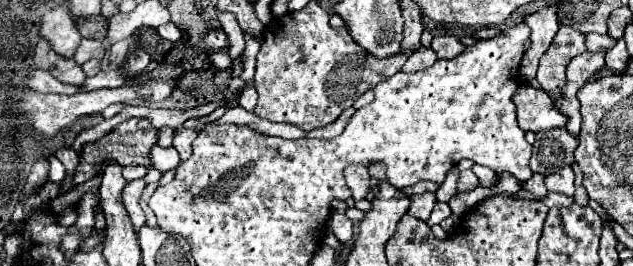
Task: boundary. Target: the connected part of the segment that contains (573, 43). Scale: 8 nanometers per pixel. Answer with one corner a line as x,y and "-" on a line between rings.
560,25
552,45
540,57
540,69
536,75
536,81
548,95
552,95
552,99
560,99
562,89
568,83
566,79
568,61
584,49
586,49
584,35
580,35
580,31
568,25

